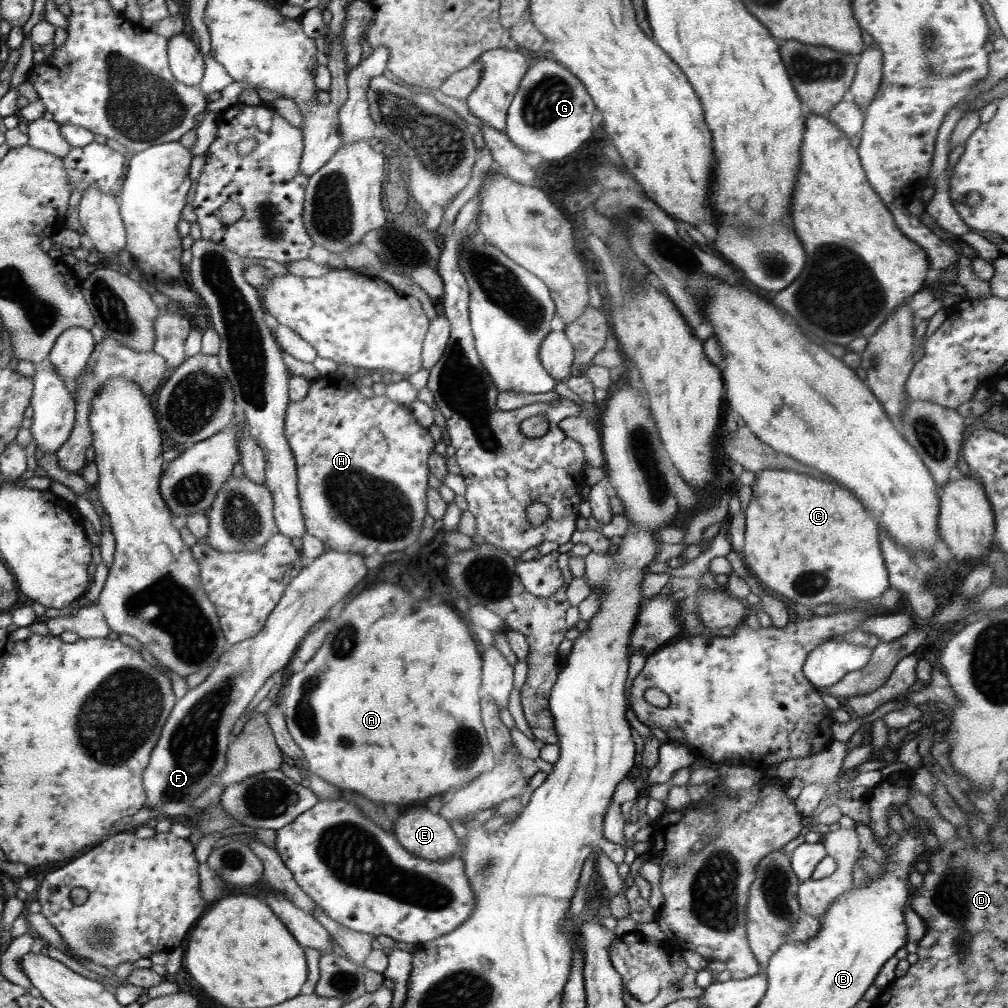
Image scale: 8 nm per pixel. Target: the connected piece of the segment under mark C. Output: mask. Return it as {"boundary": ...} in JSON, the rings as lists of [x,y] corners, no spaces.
{"boundary":[[[762,470],[755,475],[755,480],[751,484],[754,496],[746,509],[746,536],[741,555],[751,575],[762,582],[767,591],[807,608],[821,604],[850,608],[859,601],[870,602],[880,598],[890,587],[880,550],[879,524],[866,513],[865,504],[854,498],[846,488],[810,478],[806,474],[784,470]]]}

